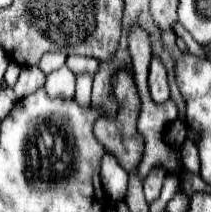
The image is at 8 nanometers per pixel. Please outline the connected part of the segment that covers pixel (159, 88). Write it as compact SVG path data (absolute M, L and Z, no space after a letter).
M153 57L149 67L149 93L155 103L165 103L169 99L169 85L167 85L167 73L163 63Z

